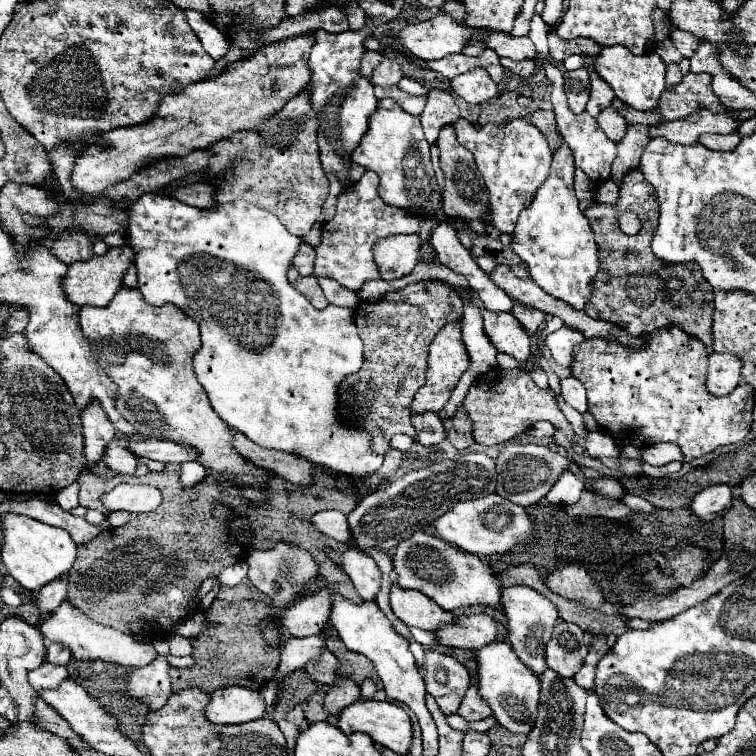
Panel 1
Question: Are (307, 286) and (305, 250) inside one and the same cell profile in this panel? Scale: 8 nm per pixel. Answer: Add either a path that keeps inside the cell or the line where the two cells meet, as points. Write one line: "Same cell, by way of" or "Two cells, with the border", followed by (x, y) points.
Two cells, with the border (291, 266), (294, 266), (298, 270), (298, 273), (300, 273), (300, 275), (314, 275)

